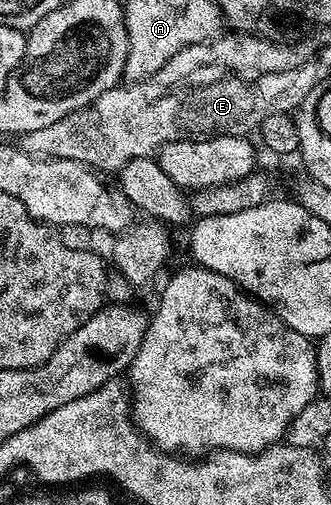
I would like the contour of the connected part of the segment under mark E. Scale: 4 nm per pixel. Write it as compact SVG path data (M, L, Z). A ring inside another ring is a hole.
M213 39L206 40L204 44L196 44L195 46L187 46L183 50L179 50L179 54L175 54L175 58L171 58L167 62L167 66L163 66L159 70L155 70L155 74L151 74L151 78L146 80L135 80L132 82L122 83L120 86L107 90L103 94L99 94L99 98L95 98L95 102L91 102L87 106L83 106L79 110L75 110L71 114L67 114L67 118L59 118L59 122L55 122L52 126L43 126L43 130L31 130L27 135L20 137L19 147L22 152L26 152L28 156L40 158L43 160L74 160L80 164L85 164L88 168L96 170L98 173L106 174L112 172L117 174L121 168L127 166L132 159L143 158L144 156L152 157L161 151L163 146L167 146L176 140L208 140L211 136L243 136L248 137L249 131L260 129L263 122L263 114L269 110L269 106L275 104L275 98L271 96L271 92L267 92L265 84L255 84L251 90L245 88L245 78L237 78L237 64L229 64L227 60L223 60L223 56L217 58Z

